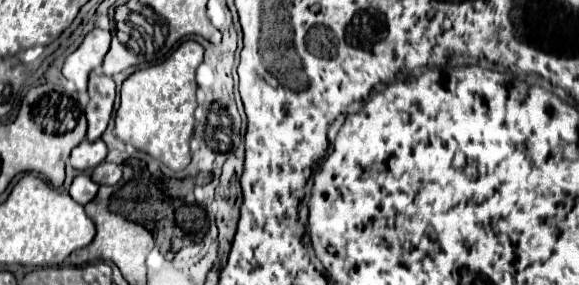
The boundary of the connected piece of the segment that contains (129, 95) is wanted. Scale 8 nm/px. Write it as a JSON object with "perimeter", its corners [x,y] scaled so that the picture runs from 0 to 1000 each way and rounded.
{"perimeter":[[[318,144],[283,221],[257,228],[228,256],[207,312],[207,382],[200,389],[200,474],[238,530],[280,565],[297,600],[314,600],[328,572],[328,481],[335,467],[339,382],[339,235],[352,207],[352,165]]]}

